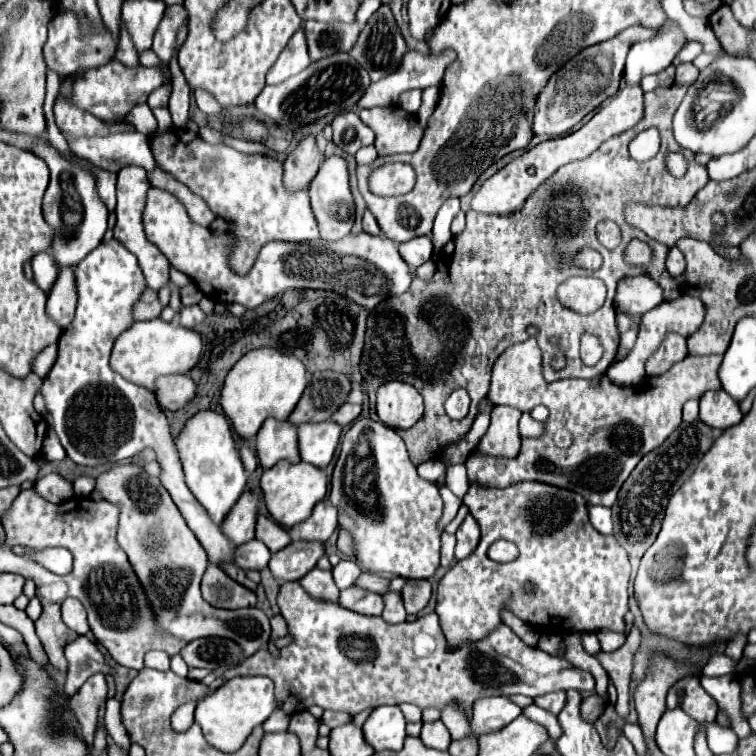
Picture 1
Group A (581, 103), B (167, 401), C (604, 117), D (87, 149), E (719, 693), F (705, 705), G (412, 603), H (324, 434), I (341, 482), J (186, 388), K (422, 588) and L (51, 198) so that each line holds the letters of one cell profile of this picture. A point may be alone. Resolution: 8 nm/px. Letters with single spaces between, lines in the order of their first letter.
A
B J
C
D
E
F
G K
H
I
L

